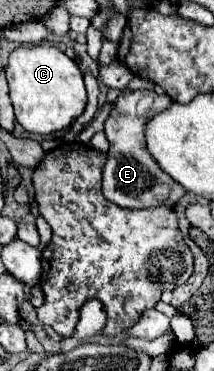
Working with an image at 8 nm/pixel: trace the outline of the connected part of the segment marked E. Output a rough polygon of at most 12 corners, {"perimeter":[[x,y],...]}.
{"perimeter":[[143,92],[105,120],[103,194],[123,208],[175,206],[185,190],[149,156]]}

